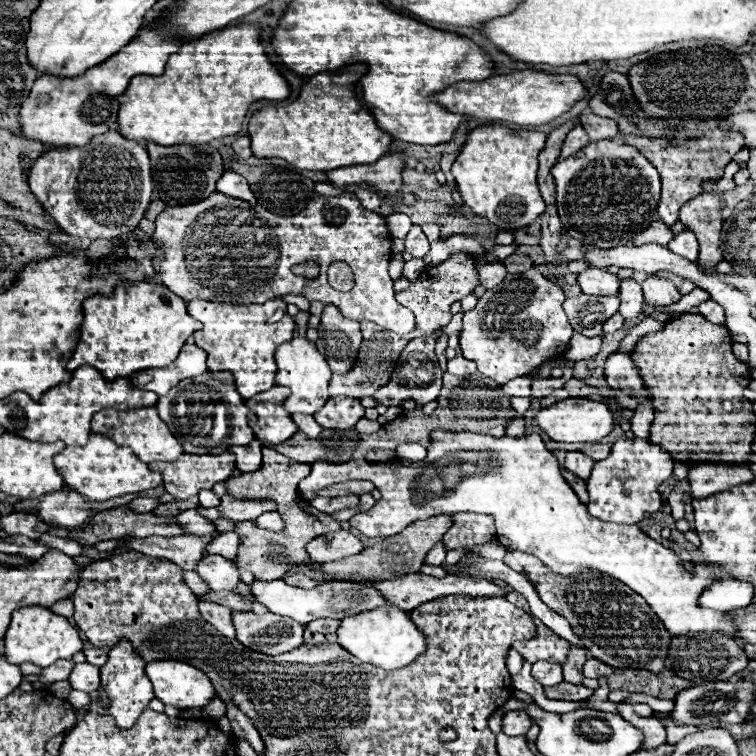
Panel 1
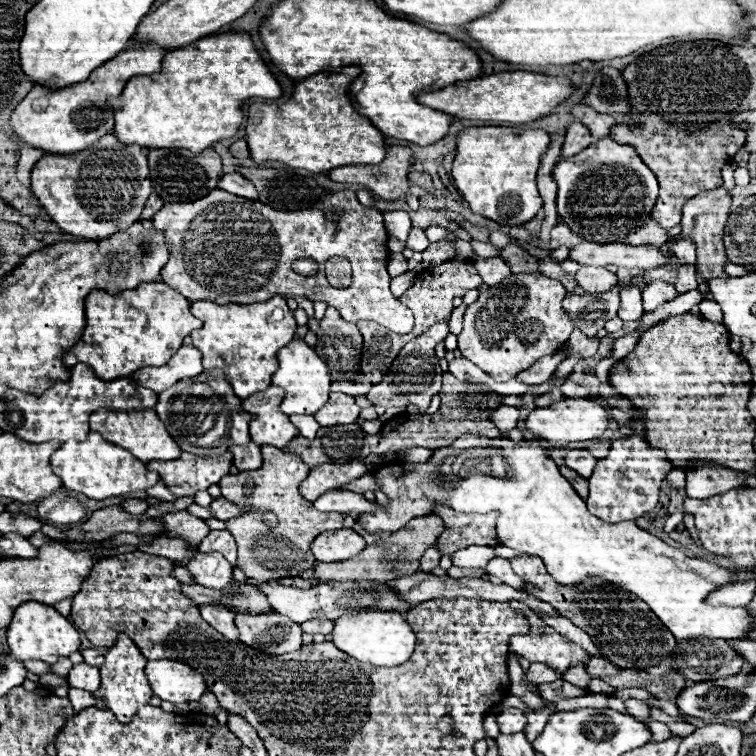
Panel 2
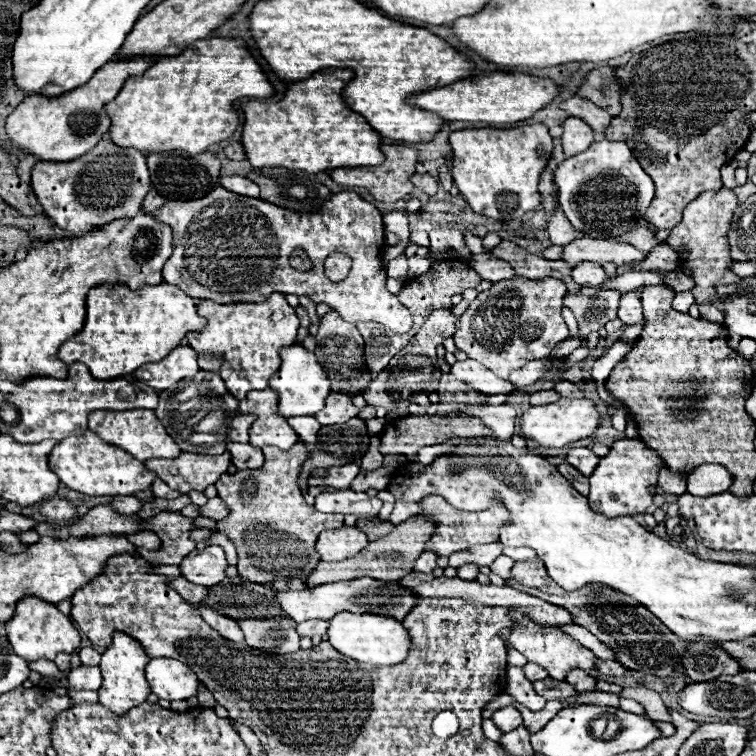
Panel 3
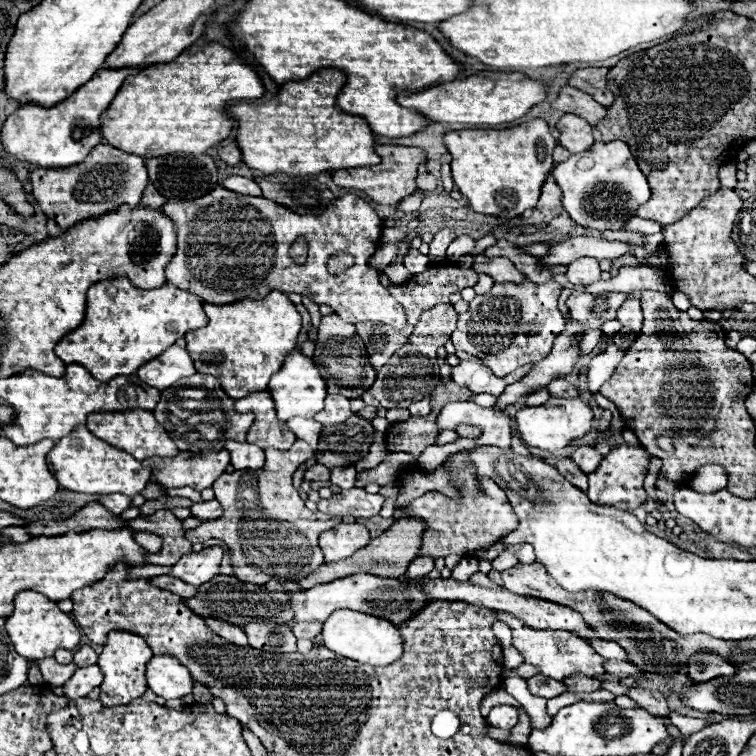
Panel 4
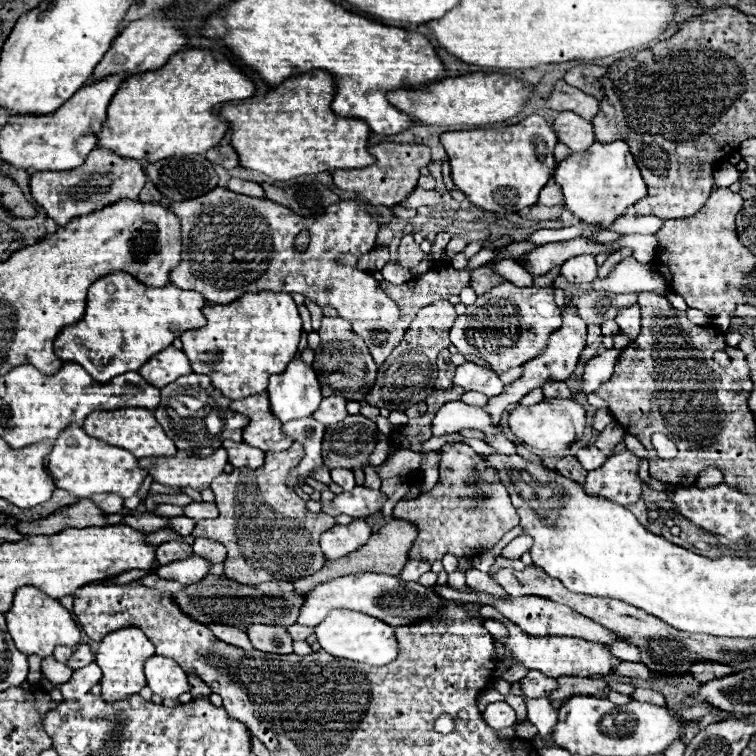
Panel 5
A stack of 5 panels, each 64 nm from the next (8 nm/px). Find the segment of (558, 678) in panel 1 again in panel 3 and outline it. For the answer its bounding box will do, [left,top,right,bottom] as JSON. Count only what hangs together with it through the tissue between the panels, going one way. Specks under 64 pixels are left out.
[524,664,548,682]

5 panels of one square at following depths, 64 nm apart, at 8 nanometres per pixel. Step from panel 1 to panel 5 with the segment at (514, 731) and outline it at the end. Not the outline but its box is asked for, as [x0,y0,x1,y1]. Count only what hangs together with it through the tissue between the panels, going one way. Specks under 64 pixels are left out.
[482,702,516,730]

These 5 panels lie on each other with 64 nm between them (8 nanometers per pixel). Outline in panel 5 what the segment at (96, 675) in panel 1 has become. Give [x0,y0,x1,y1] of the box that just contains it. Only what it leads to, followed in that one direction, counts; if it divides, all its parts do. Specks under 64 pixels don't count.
[58,662,102,700]

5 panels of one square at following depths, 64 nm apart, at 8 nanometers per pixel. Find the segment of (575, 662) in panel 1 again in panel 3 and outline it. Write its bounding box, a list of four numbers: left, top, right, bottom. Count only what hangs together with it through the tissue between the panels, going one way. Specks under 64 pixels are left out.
[566,670,596,692]

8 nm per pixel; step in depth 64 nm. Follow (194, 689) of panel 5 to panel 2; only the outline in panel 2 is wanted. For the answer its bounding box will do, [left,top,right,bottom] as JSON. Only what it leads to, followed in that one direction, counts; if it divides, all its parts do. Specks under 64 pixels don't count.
[200,690,220,716]

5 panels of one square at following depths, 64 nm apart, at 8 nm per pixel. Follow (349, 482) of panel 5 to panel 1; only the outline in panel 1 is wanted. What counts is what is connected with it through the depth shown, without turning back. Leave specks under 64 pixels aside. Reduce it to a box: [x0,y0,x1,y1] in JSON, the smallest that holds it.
[298,430,736,638]

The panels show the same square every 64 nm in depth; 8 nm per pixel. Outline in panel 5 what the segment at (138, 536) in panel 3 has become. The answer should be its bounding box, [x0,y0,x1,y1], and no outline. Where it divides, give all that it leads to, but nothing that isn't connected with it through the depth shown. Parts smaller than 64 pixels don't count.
[146,528,178,544]

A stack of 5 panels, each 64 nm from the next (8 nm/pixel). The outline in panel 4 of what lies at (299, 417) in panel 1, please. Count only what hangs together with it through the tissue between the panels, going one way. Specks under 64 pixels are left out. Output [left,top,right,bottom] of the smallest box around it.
[286,418,322,468]

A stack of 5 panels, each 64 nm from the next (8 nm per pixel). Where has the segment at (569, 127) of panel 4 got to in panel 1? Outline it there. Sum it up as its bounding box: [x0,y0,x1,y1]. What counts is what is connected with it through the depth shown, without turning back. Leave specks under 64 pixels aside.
[562,126,590,158]

